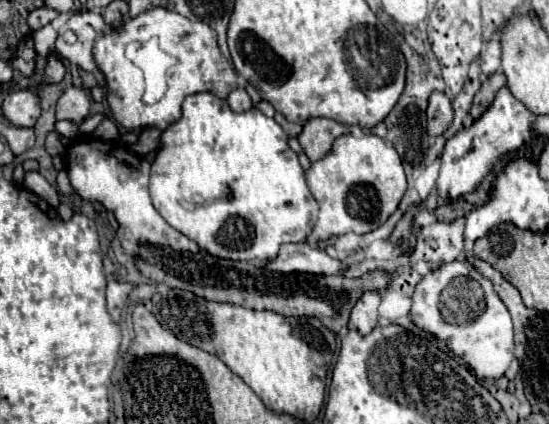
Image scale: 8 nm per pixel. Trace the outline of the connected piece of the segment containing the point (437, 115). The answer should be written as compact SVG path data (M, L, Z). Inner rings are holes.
M435 91L429 99L429 107L427 107L427 133L431 137L443 135L447 131L447 127L451 125L453 119L453 107L451 101L447 99L445 93Z

